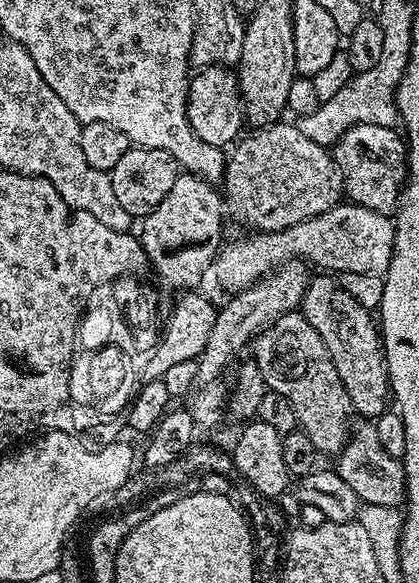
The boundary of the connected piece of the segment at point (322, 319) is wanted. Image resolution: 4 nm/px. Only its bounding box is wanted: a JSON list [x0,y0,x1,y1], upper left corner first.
[301,275,392,422]

